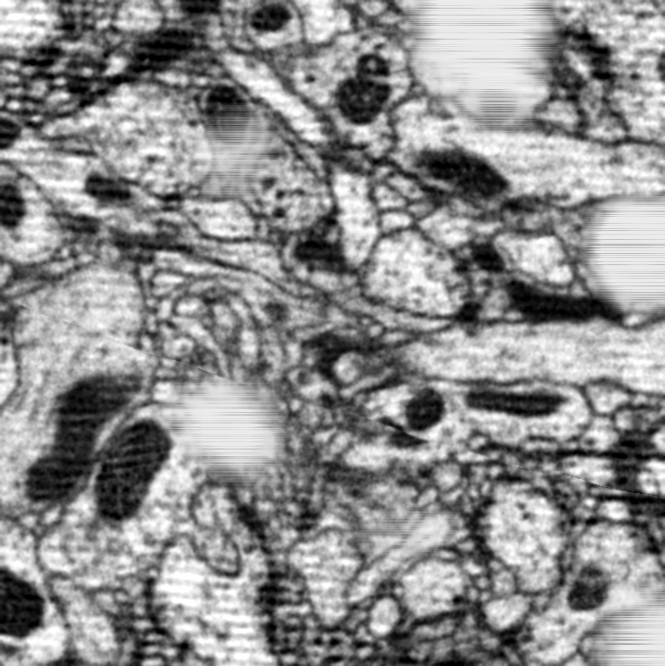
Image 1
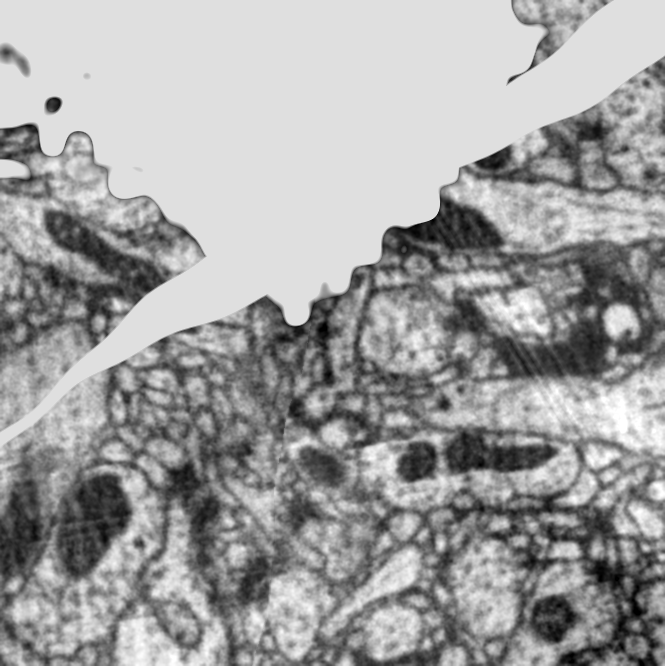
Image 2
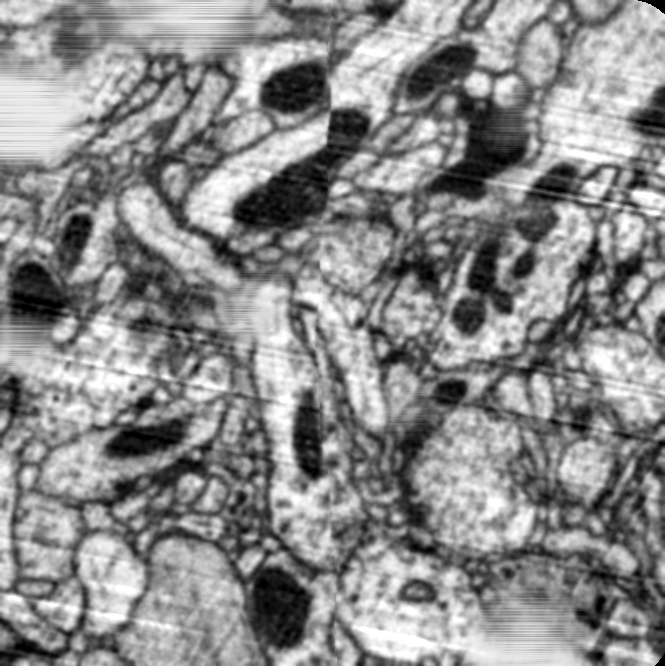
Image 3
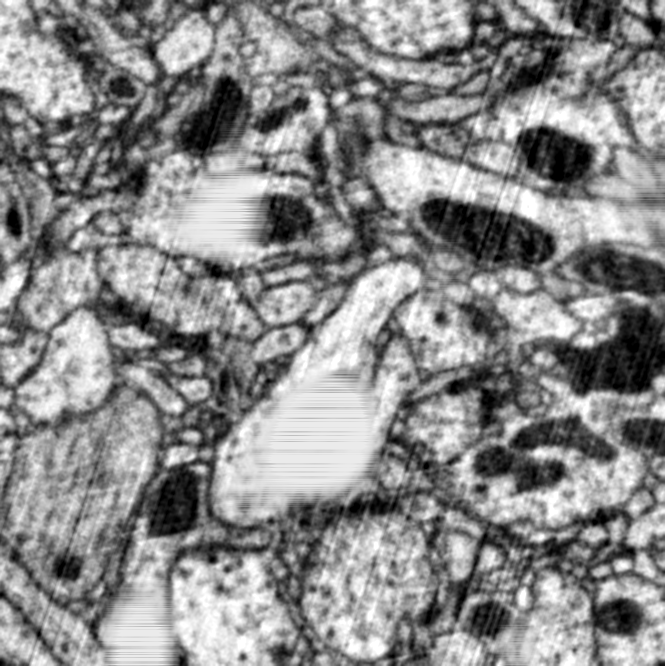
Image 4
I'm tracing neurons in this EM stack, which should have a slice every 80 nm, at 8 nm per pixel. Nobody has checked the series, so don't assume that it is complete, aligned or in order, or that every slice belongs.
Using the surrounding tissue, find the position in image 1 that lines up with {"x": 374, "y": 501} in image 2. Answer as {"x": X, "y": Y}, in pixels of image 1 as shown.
{"x": 411, "y": 454}

